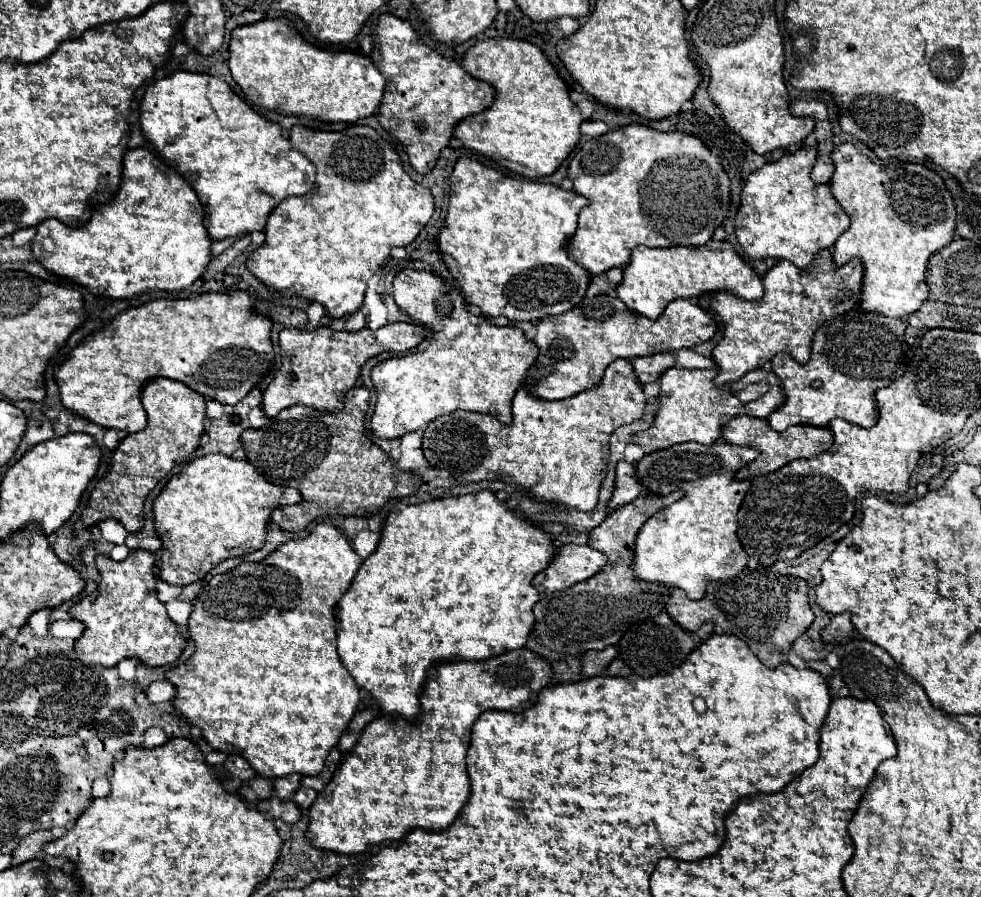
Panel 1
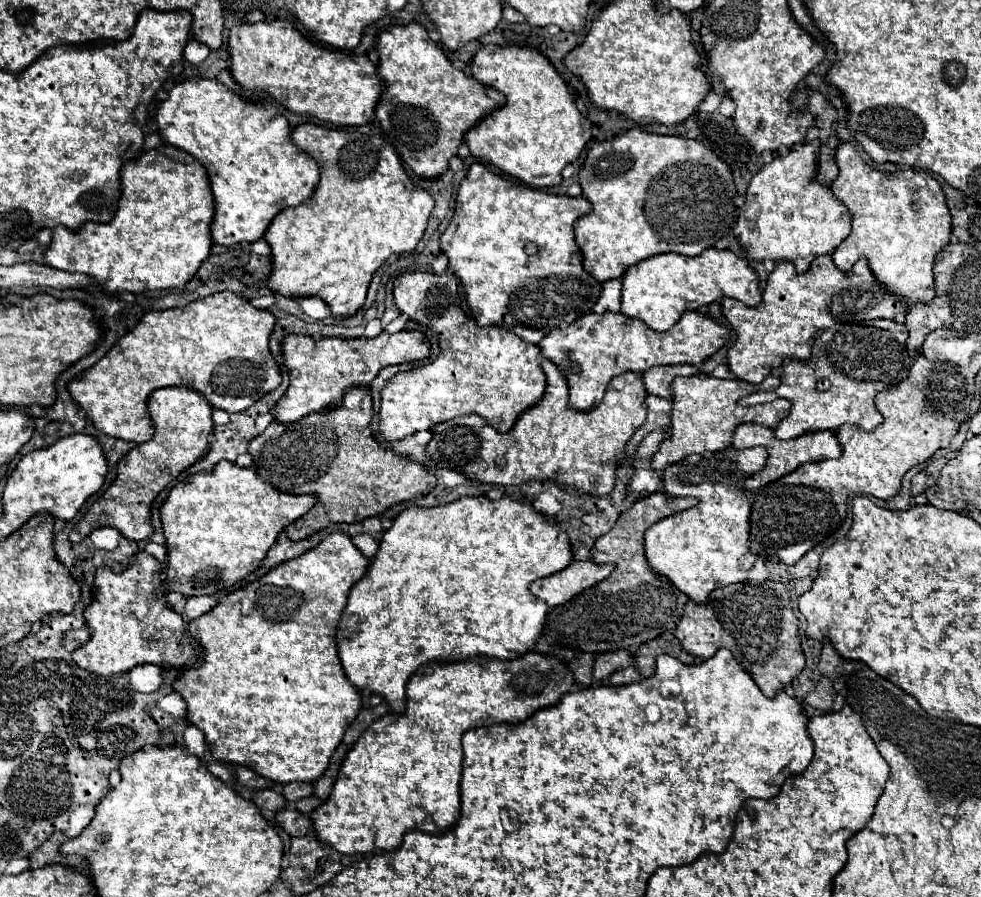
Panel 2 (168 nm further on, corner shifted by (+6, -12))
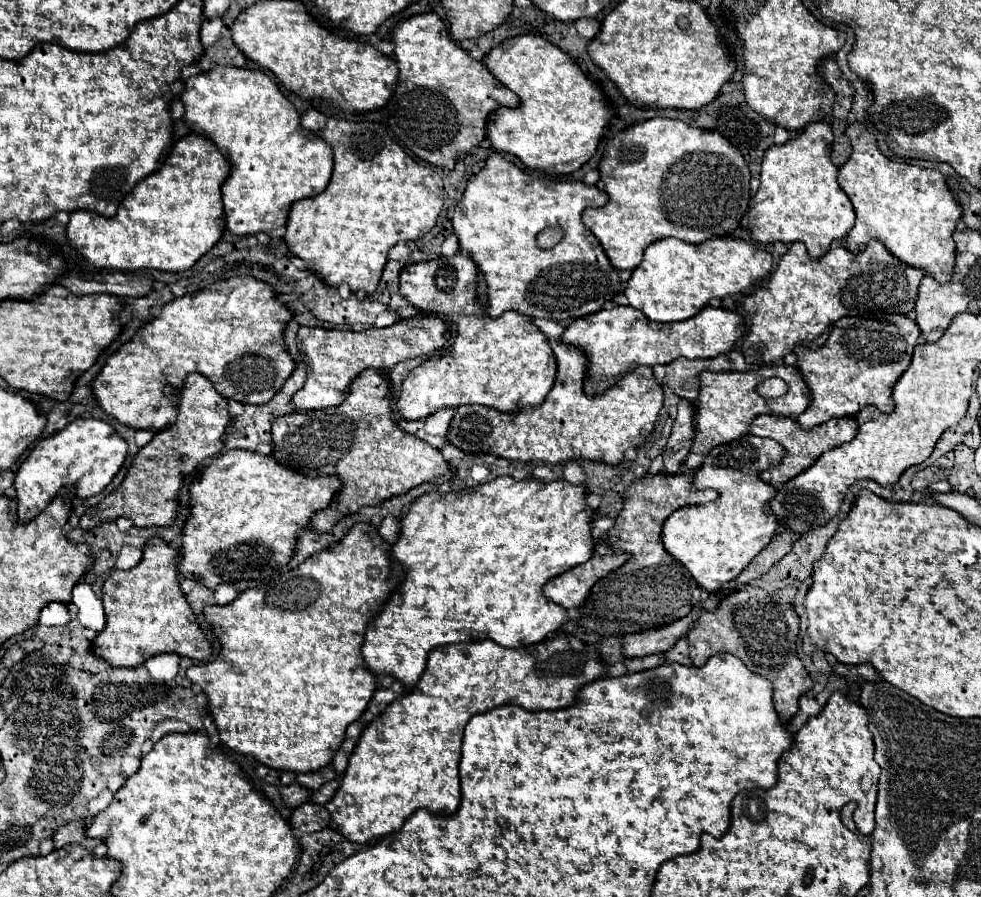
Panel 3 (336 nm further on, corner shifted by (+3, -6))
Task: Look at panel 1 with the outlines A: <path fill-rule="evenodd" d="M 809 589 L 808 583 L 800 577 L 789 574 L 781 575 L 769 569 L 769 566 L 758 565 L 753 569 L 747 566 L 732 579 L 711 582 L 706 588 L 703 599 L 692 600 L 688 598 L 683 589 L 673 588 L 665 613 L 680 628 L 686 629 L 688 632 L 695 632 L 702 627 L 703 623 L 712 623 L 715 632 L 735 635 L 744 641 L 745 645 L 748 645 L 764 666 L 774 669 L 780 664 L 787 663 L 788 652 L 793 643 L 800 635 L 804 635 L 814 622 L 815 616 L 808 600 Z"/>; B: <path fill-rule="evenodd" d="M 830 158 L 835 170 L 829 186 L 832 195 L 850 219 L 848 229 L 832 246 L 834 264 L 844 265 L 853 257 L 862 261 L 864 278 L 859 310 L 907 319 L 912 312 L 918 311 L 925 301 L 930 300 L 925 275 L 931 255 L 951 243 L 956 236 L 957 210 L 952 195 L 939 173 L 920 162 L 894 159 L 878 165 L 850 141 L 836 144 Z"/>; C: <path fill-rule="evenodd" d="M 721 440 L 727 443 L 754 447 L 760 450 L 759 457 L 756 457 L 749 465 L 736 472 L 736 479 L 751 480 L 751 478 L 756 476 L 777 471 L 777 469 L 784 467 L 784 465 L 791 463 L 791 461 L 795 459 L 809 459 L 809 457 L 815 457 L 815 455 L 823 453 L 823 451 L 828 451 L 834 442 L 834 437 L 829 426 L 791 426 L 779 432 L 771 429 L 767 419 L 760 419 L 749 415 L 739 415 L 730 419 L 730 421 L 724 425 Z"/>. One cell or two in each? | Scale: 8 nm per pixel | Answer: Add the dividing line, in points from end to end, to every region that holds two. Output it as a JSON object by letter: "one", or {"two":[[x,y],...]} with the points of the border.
{"A":"one","B":"one","C":"one"}

